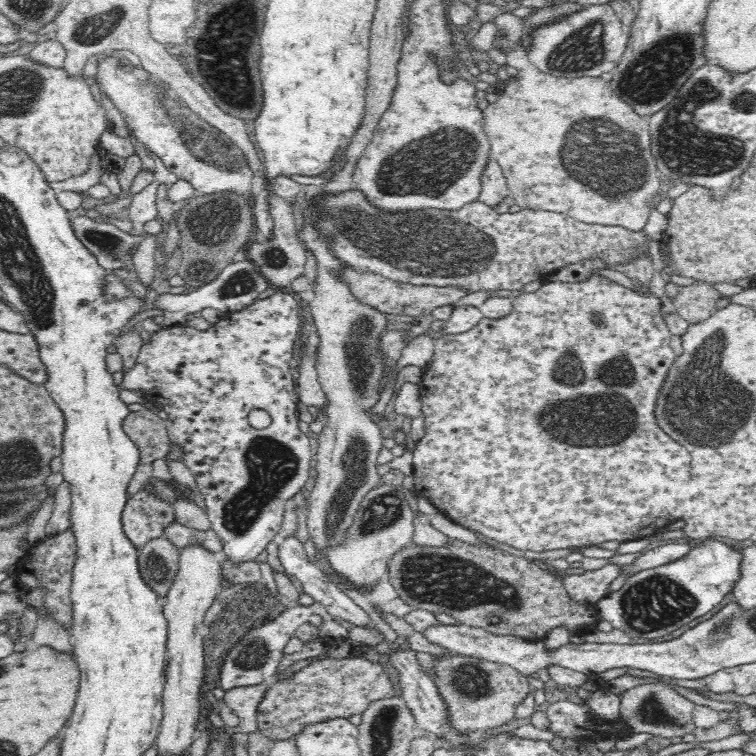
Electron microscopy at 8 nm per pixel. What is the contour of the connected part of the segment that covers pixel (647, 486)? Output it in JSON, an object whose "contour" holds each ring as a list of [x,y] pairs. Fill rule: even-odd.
{"contour":[[[599,272],[574,282],[543,281],[535,292],[521,292],[512,297],[512,310],[507,315],[500,318],[483,316],[476,326],[468,330],[446,332],[435,339],[432,362],[423,370],[422,381],[419,383],[426,436],[412,450],[414,487],[418,495],[426,497],[439,512],[469,530],[478,530],[498,542],[516,548],[538,552],[573,546],[589,547],[608,540],[620,543],[638,540],[655,535],[671,522],[684,520],[680,504],[672,494],[672,482],[676,482],[678,466],[676,441],[670,439],[654,419],[656,396],[662,390],[663,381],[677,355],[670,347],[671,332],[662,315],[662,301],[649,288],[640,289],[646,286],[633,283],[634,288],[624,287]],[[604,446],[614,446],[616,452],[594,456],[592,448]]]}

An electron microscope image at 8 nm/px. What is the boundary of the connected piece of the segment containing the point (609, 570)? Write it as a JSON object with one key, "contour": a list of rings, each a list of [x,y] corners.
{"contour":[[[607,563],[596,570],[584,571],[579,575],[567,575],[561,579],[570,600],[587,606],[607,595],[608,586],[616,580],[621,566]]]}

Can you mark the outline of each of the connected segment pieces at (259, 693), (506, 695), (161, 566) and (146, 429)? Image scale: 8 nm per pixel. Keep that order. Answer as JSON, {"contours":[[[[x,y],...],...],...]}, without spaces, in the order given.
{"contours":[[[[262,683],[256,686],[232,688],[224,694],[223,699],[226,704],[233,714],[239,718],[239,725],[235,729],[237,732],[258,731],[256,712],[258,712],[258,705],[266,696],[267,690],[266,683]]],[[[456,655],[432,657],[432,674],[425,671],[436,685],[445,704],[449,727],[467,736],[476,730],[492,730],[515,718],[515,710],[534,688],[520,671],[481,658]]],[[[164,536],[153,538],[140,548],[138,564],[144,581],[162,597],[174,580],[179,554],[179,548]]],[[[146,407],[132,411],[124,420],[123,428],[140,449],[140,463],[164,458],[171,447],[164,416]]]]}

